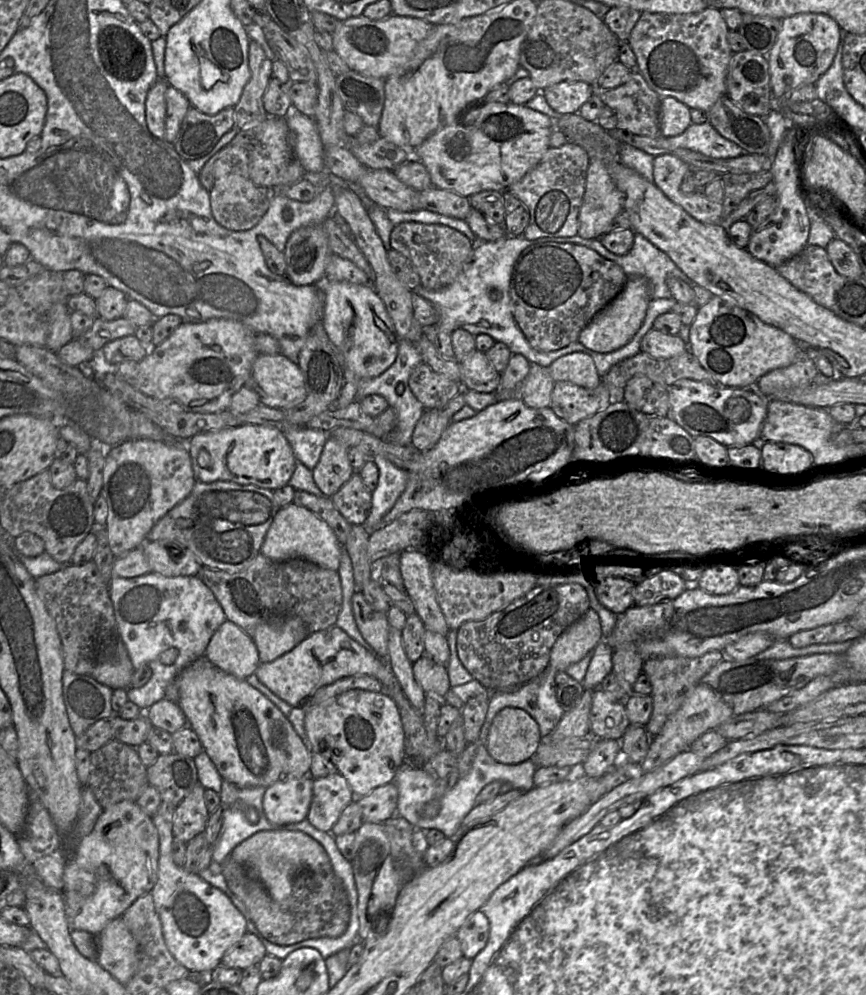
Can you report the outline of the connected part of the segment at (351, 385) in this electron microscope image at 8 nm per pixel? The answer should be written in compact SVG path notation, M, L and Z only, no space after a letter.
M326 277L325 281L318 281L317 283L321 283L321 290L323 292L323 328L331 344L342 356L343 386L336 400L336 408L345 408L356 400L357 387L360 380L380 376L394 363L401 339L396 333L384 302L371 285L328 281Z

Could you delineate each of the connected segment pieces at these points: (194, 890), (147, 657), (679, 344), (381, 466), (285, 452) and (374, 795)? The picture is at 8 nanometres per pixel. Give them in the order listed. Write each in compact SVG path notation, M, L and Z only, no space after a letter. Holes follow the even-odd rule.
M157 812L152 817L159 835L158 881L152 889L156 912L162 924L163 937L171 955L183 965L191 975L208 975L220 964L225 953L239 942L247 932L246 920L229 897L220 889L210 885L199 875L177 866L172 857L172 824L167 823Z
M150 572L132 578L112 577L109 582L109 597L116 620L116 634L125 644L134 670L143 665L150 666L152 670L152 676L145 685L127 689L128 700L145 712L166 697L168 687L187 665L204 657L212 635L226 621L226 616L213 592L197 575L166 577ZM172 648L177 650L176 660L171 665L165 665L160 657Z
M652 328L641 340L640 350L656 359L669 359L688 350L679 335L669 335Z
M382 456L372 457L378 467L378 485L372 493L370 513L363 526L371 535L380 529L383 517L392 509L397 499L406 488L408 472L396 467Z
M254 424L197 434L188 440L188 451L196 481L227 481L272 491L289 484L297 462L283 431Z
M393 782L376 787L356 802L362 822L383 823L391 817L397 806L398 790Z

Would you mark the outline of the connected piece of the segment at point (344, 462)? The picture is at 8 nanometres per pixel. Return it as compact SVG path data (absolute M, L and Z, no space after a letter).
M329 438L312 470L316 485L327 497L332 497L354 474L347 456L348 449L342 442Z

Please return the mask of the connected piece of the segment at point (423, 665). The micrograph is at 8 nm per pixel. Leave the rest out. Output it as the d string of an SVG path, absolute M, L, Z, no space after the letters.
M427 654L412 664L413 675L422 690L443 698L451 689L446 666L438 664Z

